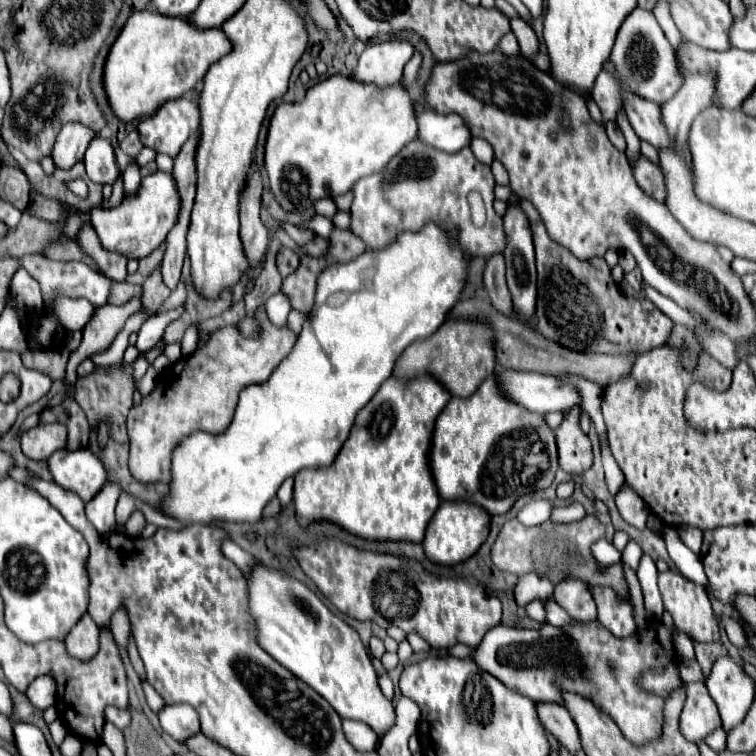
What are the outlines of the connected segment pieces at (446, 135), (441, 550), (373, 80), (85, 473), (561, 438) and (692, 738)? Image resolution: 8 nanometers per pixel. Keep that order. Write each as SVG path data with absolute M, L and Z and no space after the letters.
M432 110L416 112L418 138L442 152L458 152L470 144L470 132L456 114L434 114Z
M442 502L426 528L426 536L422 542L424 554L434 564L442 566L454 566L466 562L482 546L488 532L490 532L490 516L480 506L474 506L470 502Z
M382 42L382 44L372 44L368 46L354 70L354 78L358 82L366 84L396 84L400 82L402 68L414 54L414 46L410 42Z
M80 448L74 452L58 450L52 458L48 458L48 464L54 482L76 492L84 502L88 502L108 480L104 462L90 448Z
M570 408L570 412L562 412L564 420L556 428L556 444L558 444L558 462L560 468L568 474L582 474L592 466L592 442L588 434L580 428L580 408Z
M704 682L688 684L688 698L680 714L680 732L688 742L698 744L720 728L720 716Z

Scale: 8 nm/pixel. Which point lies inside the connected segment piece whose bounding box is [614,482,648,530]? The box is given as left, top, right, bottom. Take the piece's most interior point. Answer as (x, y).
(631, 506)

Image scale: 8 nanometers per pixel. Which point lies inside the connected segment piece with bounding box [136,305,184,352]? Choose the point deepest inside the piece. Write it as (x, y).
(152, 330)

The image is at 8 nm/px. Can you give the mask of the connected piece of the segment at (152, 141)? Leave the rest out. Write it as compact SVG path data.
M174 98L162 104L158 112L138 124L140 140L144 146L176 156L190 132L198 130L198 106L188 98Z

